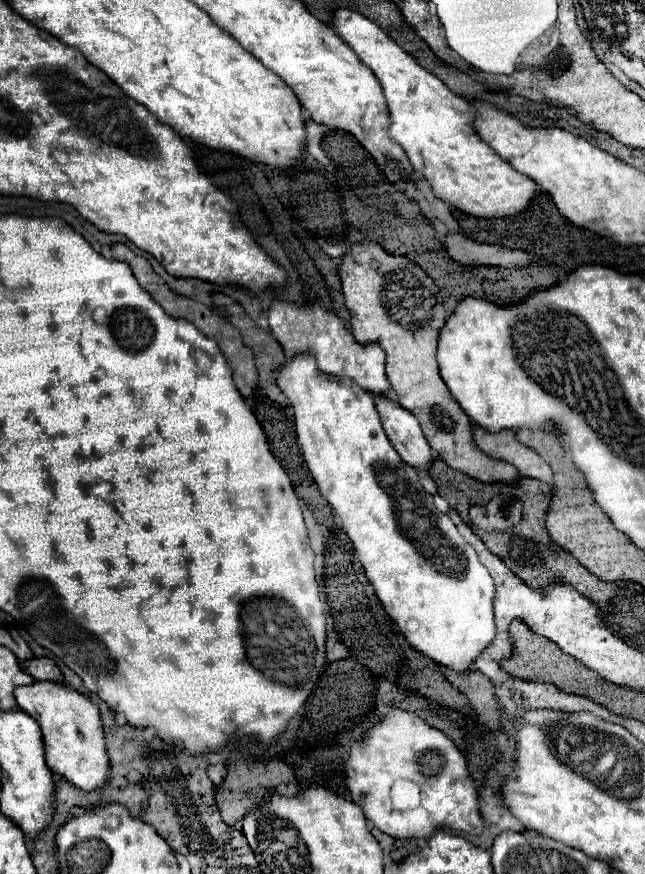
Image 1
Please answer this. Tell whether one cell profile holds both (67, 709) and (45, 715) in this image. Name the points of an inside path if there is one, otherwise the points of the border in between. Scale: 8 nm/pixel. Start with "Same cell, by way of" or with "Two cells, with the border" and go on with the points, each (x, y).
Same cell, by way of (53, 701)

